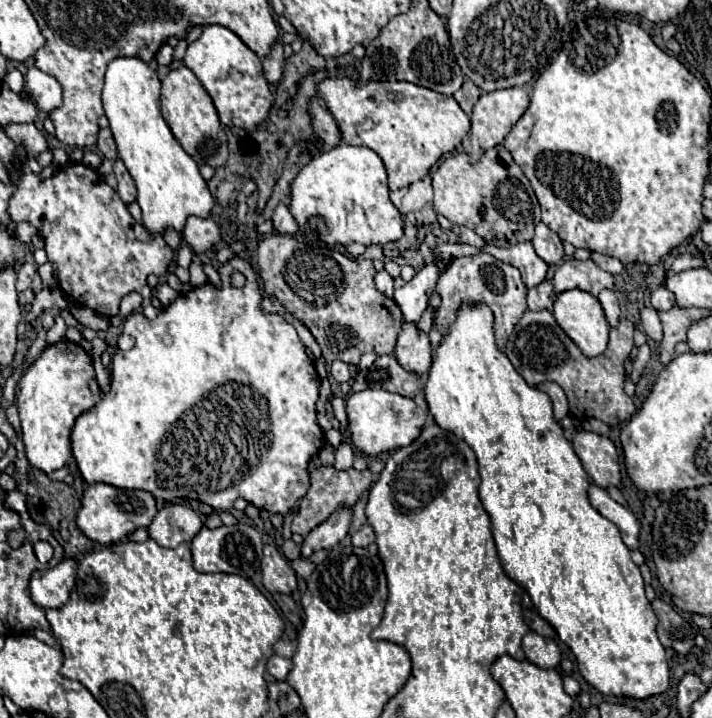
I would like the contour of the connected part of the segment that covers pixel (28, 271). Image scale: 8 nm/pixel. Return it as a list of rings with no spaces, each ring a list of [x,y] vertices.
[[[23,263],[19,273],[17,273],[17,291],[29,289],[33,277],[35,277],[35,265],[33,263]]]

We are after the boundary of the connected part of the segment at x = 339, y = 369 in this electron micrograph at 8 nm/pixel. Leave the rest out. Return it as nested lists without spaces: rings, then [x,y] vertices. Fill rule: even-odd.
[[[335,361],[333,365],[331,365],[331,375],[335,377],[335,381],[339,381],[339,383],[343,383],[343,381],[349,381],[349,365],[347,363],[343,363],[343,361]]]

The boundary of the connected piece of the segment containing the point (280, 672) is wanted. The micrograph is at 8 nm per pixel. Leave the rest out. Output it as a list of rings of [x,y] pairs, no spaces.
[[[271,655],[269,661],[267,661],[267,671],[277,679],[277,681],[285,681],[287,673],[291,671],[293,667],[293,661],[291,659],[285,659],[281,655]]]

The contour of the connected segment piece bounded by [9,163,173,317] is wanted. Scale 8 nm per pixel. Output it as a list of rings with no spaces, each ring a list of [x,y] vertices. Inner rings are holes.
[[[71,163],[53,173],[49,179],[39,179],[35,173],[25,173],[17,181],[17,191],[9,199],[9,219],[15,225],[25,221],[37,227],[37,233],[45,241],[49,263],[55,267],[57,281],[65,295],[105,317],[117,315],[119,301],[131,291],[141,291],[147,283],[147,275],[167,275],[173,261],[173,249],[165,243],[163,235],[153,235],[139,225],[127,211],[127,205],[119,199],[117,191],[109,187],[95,169],[83,163]]]

